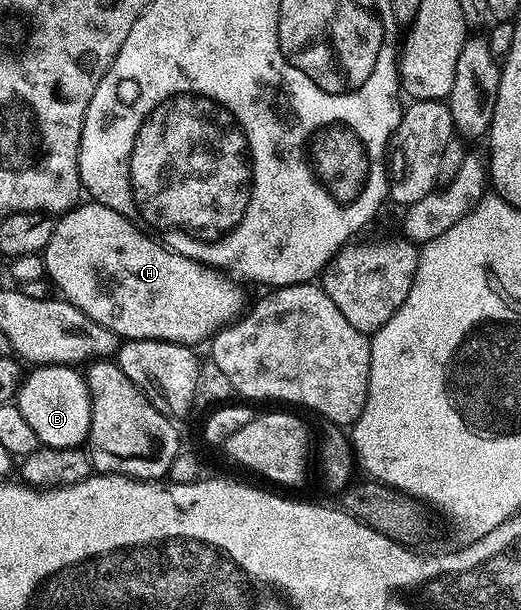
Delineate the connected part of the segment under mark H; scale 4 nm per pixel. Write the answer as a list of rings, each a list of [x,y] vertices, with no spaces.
[[[85,201],[74,207],[72,211],[64,212],[64,214],[54,222],[51,241],[45,247],[43,258],[48,282],[52,284],[56,290],[58,287],[58,289],[61,290],[58,292],[60,292],[64,298],[68,299],[70,303],[75,304],[84,315],[91,317],[91,321],[95,321],[99,325],[111,329],[111,333],[115,333],[122,340],[162,339],[168,343],[198,345],[197,343],[203,342],[205,338],[206,342],[210,337],[216,335],[221,328],[229,326],[247,307],[247,302],[245,303],[245,291],[240,287],[242,284],[238,282],[232,274],[215,267],[209,267],[206,263],[200,263],[191,257],[183,257],[179,253],[175,253],[170,247],[165,246],[164,243],[154,238],[150,232],[138,227],[136,223],[132,223],[127,217],[115,213],[115,209],[107,209],[101,203]]]

